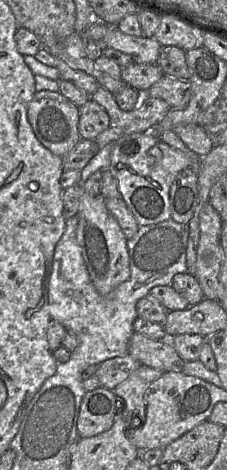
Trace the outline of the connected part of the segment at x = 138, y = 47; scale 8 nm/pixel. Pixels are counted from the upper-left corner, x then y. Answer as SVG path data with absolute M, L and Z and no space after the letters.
M108 26L108 47L132 57L135 64L156 64L161 44L154 37L136 37L121 32L117 26Z

